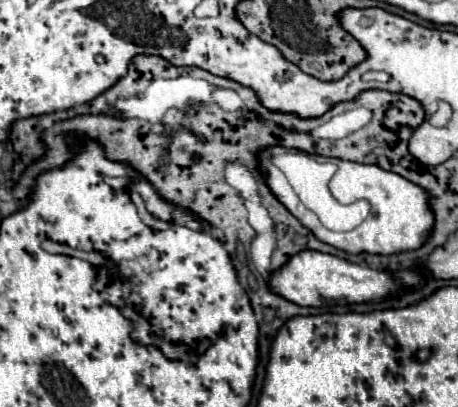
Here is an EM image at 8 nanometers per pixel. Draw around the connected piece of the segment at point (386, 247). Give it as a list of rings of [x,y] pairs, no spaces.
[[[274,146],[268,148],[266,154],[260,154],[260,166],[262,172],[268,180],[268,186],[272,188],[274,196],[322,242],[344,250],[348,254],[398,254],[398,252],[406,252],[406,250],[416,250],[420,248],[432,234],[434,228],[434,212],[430,208],[430,194],[420,188],[418,184],[402,178],[400,174],[382,170],[376,164],[358,164],[358,162],[346,162],[346,160],[336,160],[336,158],[322,158],[322,156],[314,156],[320,162],[334,162],[338,166],[338,172],[334,174],[332,182],[330,182],[330,190],[334,194],[334,198],[342,204],[352,204],[360,198],[368,200],[372,204],[372,210],[368,214],[368,218],[354,230],[350,232],[332,232],[328,228],[322,226],[322,222],[318,220],[318,216],[314,212],[310,212],[306,206],[302,206],[300,198],[296,196],[296,192],[292,190],[292,186],[288,184],[286,176],[282,174],[282,170],[274,164],[274,156],[278,154],[286,154],[286,152],[294,152],[288,150],[284,146]]]

